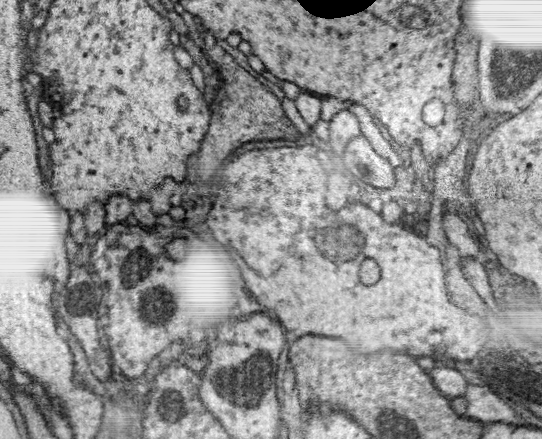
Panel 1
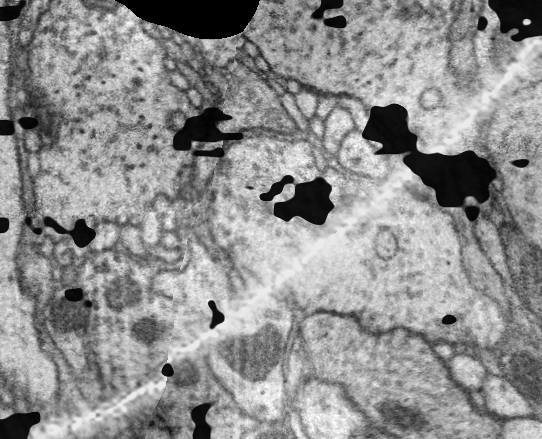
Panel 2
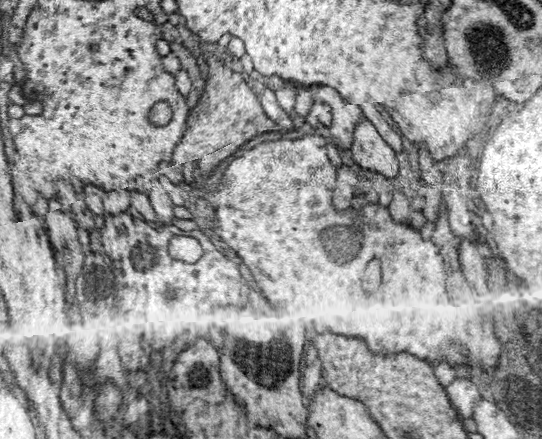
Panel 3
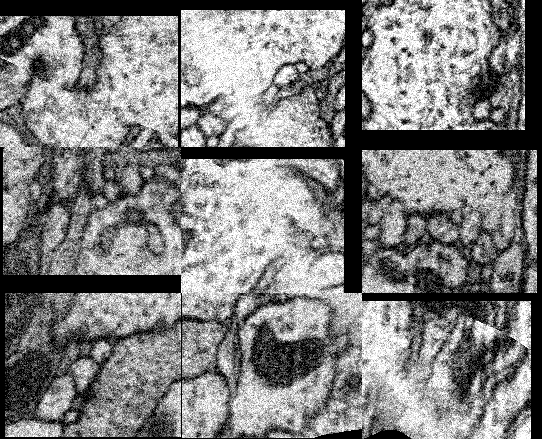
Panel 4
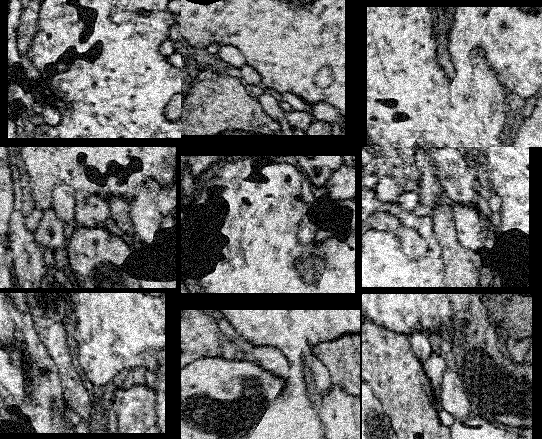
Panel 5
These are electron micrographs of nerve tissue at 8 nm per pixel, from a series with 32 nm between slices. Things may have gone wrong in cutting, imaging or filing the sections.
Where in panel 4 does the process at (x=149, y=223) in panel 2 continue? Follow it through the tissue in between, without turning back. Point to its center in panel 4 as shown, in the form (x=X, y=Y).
(x=392, y=225)

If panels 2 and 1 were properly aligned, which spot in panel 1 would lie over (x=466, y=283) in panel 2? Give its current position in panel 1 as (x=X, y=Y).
(x=445, y=303)

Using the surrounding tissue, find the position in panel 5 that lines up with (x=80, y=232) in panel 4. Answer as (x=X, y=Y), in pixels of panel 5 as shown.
(x=441, y=236)

